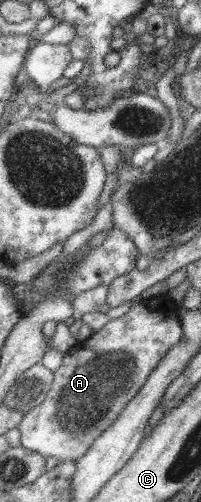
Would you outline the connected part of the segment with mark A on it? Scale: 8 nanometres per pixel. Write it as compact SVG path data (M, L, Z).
M160 293L139 304L130 306L128 311L118 318L110 319L98 331L88 338L77 342L63 355L60 365L53 371L53 379L46 397L35 408L23 413L16 426L19 430L20 447L42 456L55 456L62 460L80 458L92 444L114 422L120 410L134 398L148 374L160 362L160 358L178 342L182 342L182 329L177 316L177 305L168 296Z

